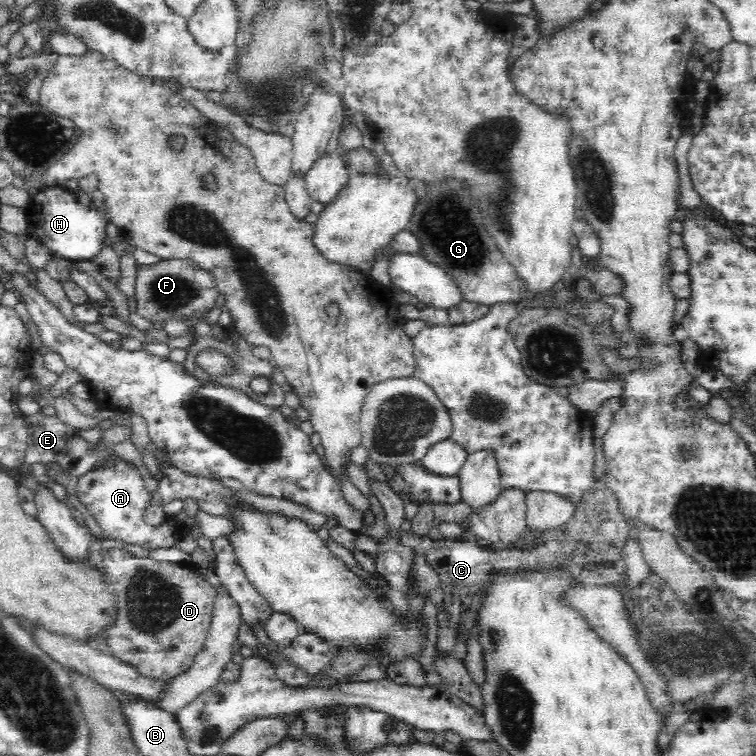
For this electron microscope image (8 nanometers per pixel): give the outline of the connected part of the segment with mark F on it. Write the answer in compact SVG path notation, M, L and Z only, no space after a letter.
M162 259L151 265L137 265L137 314L161 322L170 316L190 316L194 319L208 314L215 306L219 291L209 271L190 259Z

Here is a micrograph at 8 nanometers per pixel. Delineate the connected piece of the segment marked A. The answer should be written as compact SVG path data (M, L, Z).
M112 459L79 478L78 499L98 523L102 538L122 540L128 544L138 545L147 551L172 548L177 539L174 536L176 527L171 519L161 527L152 527L142 519L142 510L151 496L154 495L146 490L144 479L139 471L126 461L118 463Z

